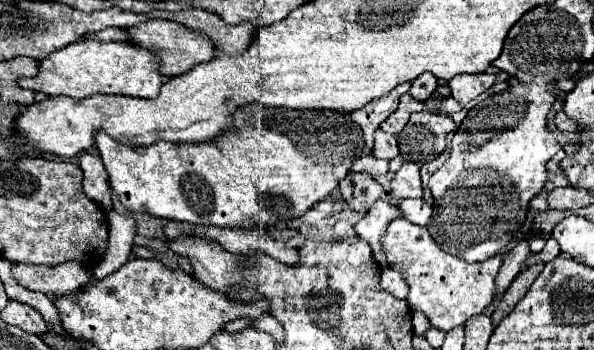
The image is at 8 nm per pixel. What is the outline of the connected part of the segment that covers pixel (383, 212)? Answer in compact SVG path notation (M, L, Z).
M377 201L371 211L367 213L367 217L363 217L357 225L355 225L355 231L361 239L365 239L371 249L373 249L373 257L375 261L385 267L385 255L381 251L381 235L385 233L389 221L397 219L397 217L403 217L403 213L399 213L397 207L391 207L389 203L385 201Z

